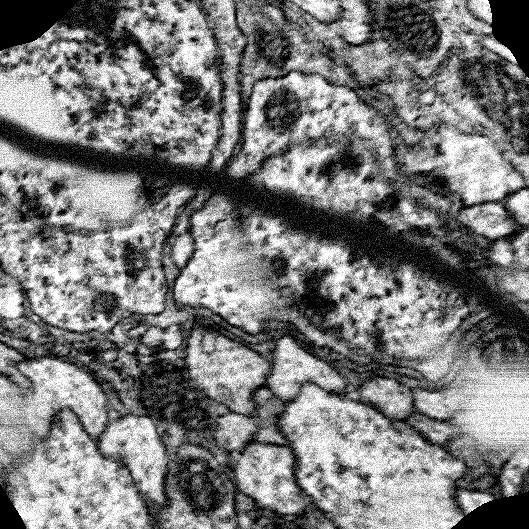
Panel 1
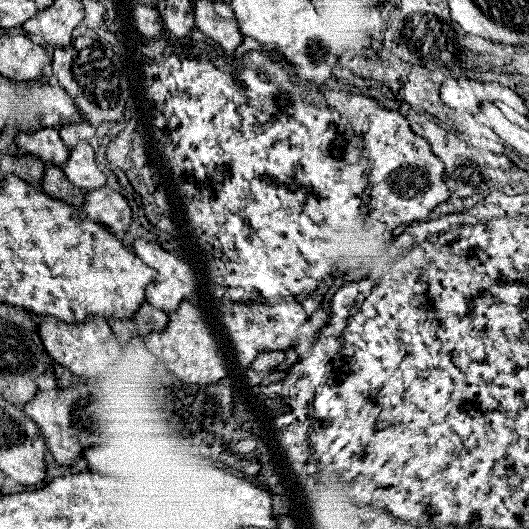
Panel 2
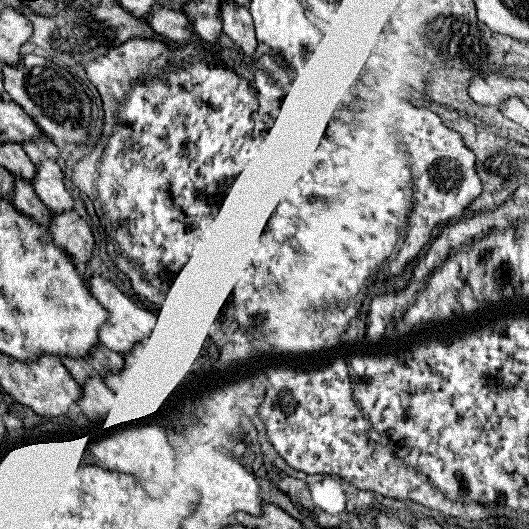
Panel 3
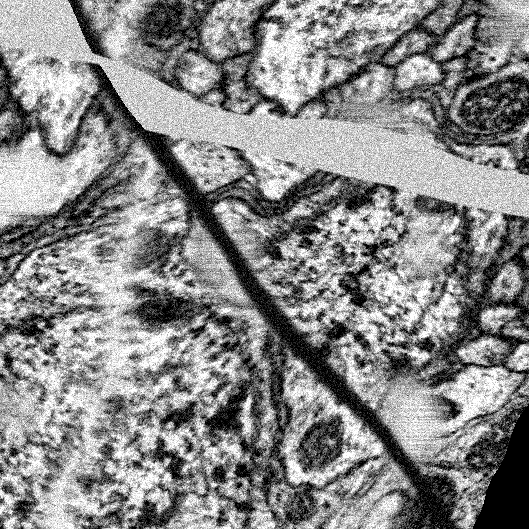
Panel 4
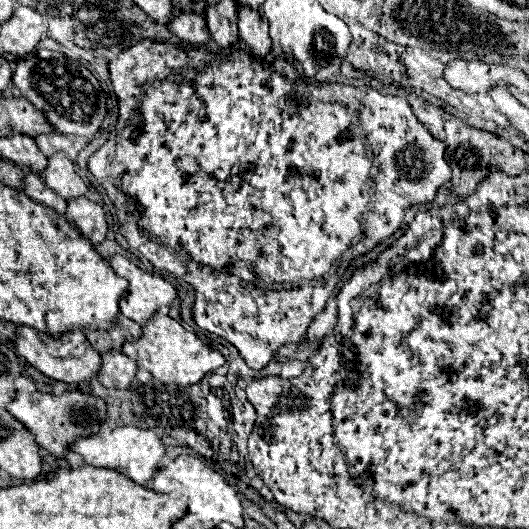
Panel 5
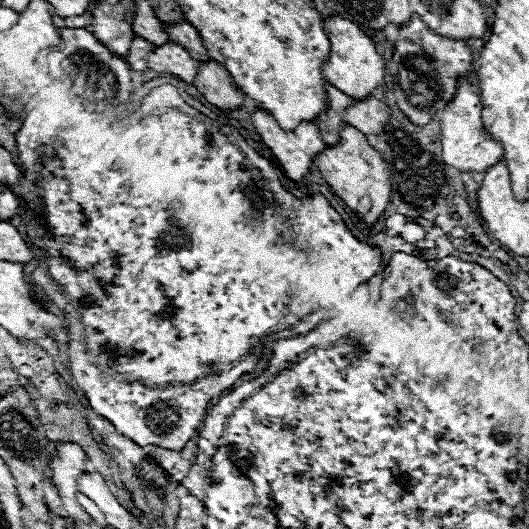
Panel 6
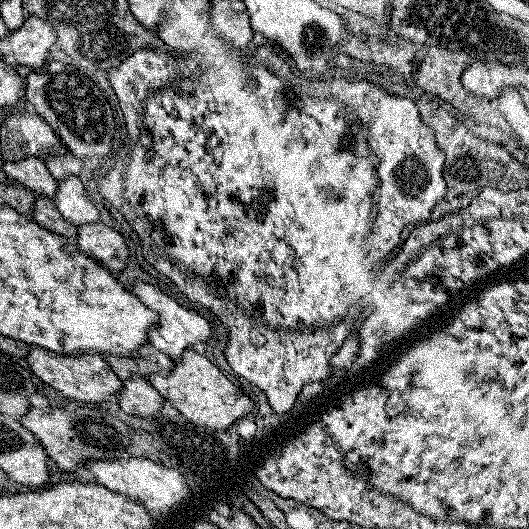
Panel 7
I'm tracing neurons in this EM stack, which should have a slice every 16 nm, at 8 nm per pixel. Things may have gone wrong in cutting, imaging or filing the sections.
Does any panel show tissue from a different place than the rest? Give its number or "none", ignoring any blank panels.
none

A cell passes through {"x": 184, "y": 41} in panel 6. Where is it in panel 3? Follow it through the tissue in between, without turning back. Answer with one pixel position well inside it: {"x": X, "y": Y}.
{"x": 24, "y": 197}

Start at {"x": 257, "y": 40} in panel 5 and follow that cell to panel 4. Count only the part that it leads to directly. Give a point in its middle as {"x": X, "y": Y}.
{"x": 484, "y": 352}

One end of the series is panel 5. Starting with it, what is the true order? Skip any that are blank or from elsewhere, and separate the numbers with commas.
5, 4, 7, 2, 3, 1, 6

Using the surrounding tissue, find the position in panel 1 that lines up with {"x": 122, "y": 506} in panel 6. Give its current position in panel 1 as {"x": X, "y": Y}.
{"x": 290, "y": 2}

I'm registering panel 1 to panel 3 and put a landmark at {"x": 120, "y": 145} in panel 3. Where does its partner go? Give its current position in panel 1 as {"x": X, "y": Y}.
{"x": 450, "y": 315}

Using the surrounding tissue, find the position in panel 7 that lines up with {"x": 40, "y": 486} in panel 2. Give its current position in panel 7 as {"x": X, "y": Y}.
{"x": 45, "y": 489}

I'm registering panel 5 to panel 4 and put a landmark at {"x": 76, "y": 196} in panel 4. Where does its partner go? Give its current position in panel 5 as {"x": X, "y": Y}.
{"x": 220, "y": 477}

